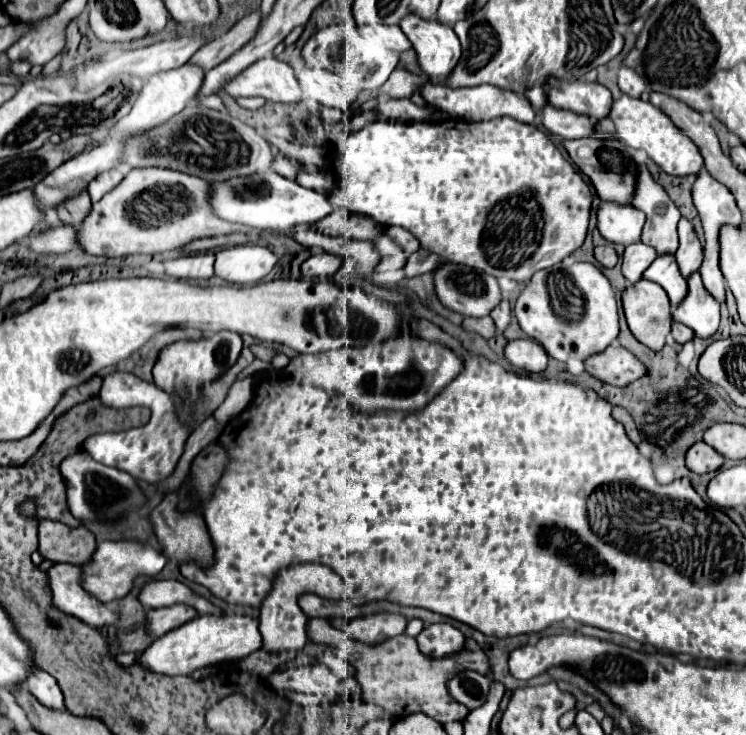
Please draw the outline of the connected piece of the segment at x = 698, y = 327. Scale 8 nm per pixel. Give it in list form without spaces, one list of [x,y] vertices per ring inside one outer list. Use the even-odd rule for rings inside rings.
[[[700,275],[688,279],[688,297],[674,311],[676,321],[688,325],[698,337],[708,339],[720,325],[720,303],[704,289]]]

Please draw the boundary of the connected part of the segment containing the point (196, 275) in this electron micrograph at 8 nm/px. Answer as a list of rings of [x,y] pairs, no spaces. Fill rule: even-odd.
[[[214,253],[178,257],[164,261],[164,267],[174,279],[210,279],[214,277]]]

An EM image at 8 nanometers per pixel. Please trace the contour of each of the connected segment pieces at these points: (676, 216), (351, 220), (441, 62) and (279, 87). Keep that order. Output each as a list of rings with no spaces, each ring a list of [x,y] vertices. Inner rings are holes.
[[[640,165],[640,185],[636,185],[632,205],[646,215],[642,243],[654,247],[658,255],[674,255],[678,249],[676,225],[682,215],[666,191],[650,177],[644,165]]]
[[[336,209],[332,215],[318,221],[316,227],[328,235],[344,235],[360,241],[376,241],[382,235],[382,227],[370,217],[348,213],[346,209]]]
[[[410,11],[400,19],[400,29],[418,53],[418,63],[430,79],[444,79],[460,59],[460,41],[452,27],[438,19],[424,19]]]
[[[264,57],[256,65],[250,65],[224,91],[232,97],[264,97],[276,103],[296,103],[302,99],[292,67],[276,57]]]

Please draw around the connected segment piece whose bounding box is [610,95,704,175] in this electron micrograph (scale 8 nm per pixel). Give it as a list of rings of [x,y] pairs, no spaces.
[[[622,95],[618,101],[614,101],[610,117],[614,121],[618,139],[632,149],[644,149],[648,157],[660,165],[662,171],[670,175],[692,175],[704,167],[704,157],[700,149],[694,145],[694,141],[690,141],[672,123],[672,119],[662,109],[656,109],[652,103]]]

